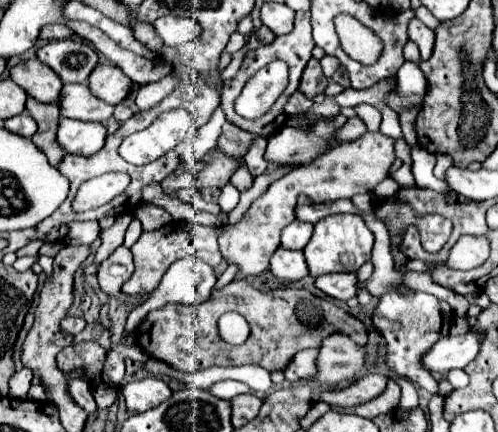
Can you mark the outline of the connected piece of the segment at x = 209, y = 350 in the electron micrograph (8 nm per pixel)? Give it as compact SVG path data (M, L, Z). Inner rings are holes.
M233 279L229 285L225 285L223 289L217 289L211 293L211 299L201 303L201 305L193 305L193 307L181 307L181 303L169 303L165 307L159 307L157 311L151 311L145 321L137 327L137 345L149 355L155 357L157 361L163 361L179 371L185 373L195 373L213 365L221 365L221 367L237 367L237 365L259 365L267 371L277 371L277 369L285 369L287 363L291 361L291 357L307 347L319 347L321 339L341 331L345 335L349 335L355 343L365 345L367 343L367 329L363 325L361 319L353 317L351 313L343 311L341 307L337 307L335 303L321 299L313 293L309 293L307 289L275 289L275 291L257 291L251 285L247 285L245 279ZM227 311L237 311L241 313L247 323L251 325L251 335L249 339L239 345L239 347L231 347L229 343L225 343L219 333L217 333L217 321L223 313Z

